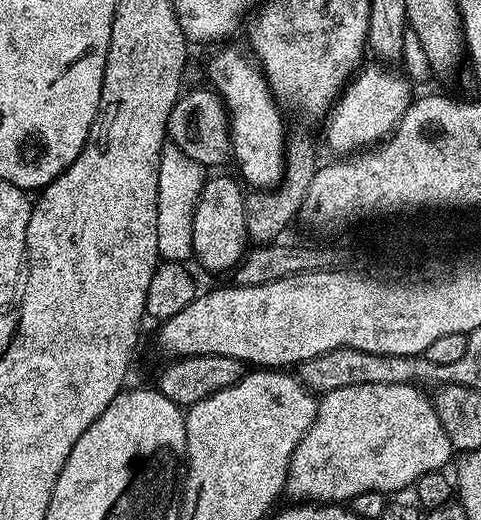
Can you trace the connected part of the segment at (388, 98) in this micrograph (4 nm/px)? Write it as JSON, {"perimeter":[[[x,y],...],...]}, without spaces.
{"perimeter":[[[384,64],[376,65],[380,66],[365,65],[353,77],[352,81],[341,90],[335,106],[332,107],[327,115],[328,146],[336,153],[333,155],[351,156],[385,141],[388,135],[396,131],[396,127],[400,125],[401,120],[404,119],[405,112],[408,111],[408,105],[414,101],[414,93],[412,94],[412,89],[414,89],[413,83],[399,69],[396,71],[396,68],[389,68]]]}

